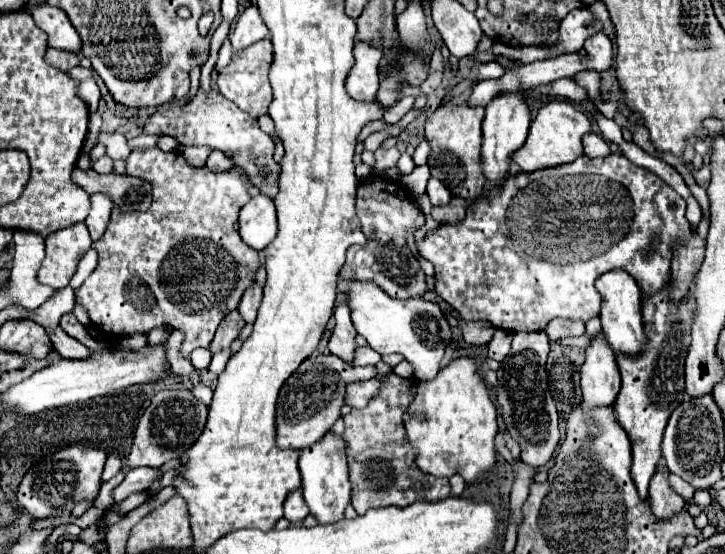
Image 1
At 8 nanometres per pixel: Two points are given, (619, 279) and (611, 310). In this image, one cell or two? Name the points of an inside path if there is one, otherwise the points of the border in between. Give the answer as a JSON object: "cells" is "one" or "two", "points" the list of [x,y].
{"cells":"one","points":[[611,295]]}

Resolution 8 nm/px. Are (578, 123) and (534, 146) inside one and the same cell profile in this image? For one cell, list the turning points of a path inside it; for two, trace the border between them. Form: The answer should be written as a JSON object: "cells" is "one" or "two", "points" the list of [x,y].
{"cells":"one","points":[[571,142],[539,147]]}

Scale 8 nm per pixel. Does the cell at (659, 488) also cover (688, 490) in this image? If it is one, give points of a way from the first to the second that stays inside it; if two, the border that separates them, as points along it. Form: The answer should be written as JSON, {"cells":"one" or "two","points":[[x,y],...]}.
{"cells":"two","points":[[671,473],[669,475],[669,483],[671,489],[673,489],[673,491],[676,491],[678,494],[681,494],[687,500],[688,504]]}

